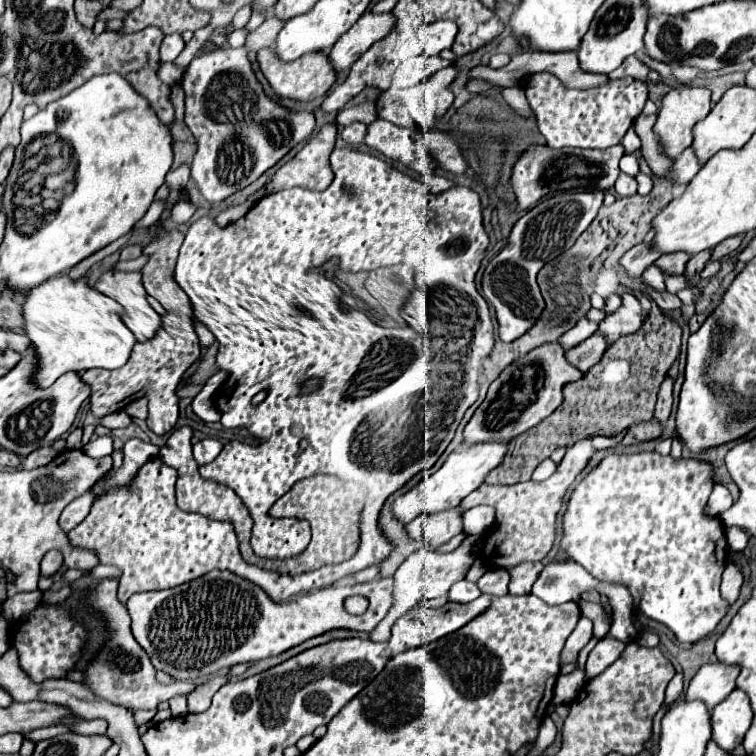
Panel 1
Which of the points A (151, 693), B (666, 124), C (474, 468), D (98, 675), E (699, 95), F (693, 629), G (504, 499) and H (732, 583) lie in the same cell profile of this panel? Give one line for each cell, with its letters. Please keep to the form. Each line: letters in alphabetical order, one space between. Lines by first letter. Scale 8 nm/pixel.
A D
B E
C
F
G
H

